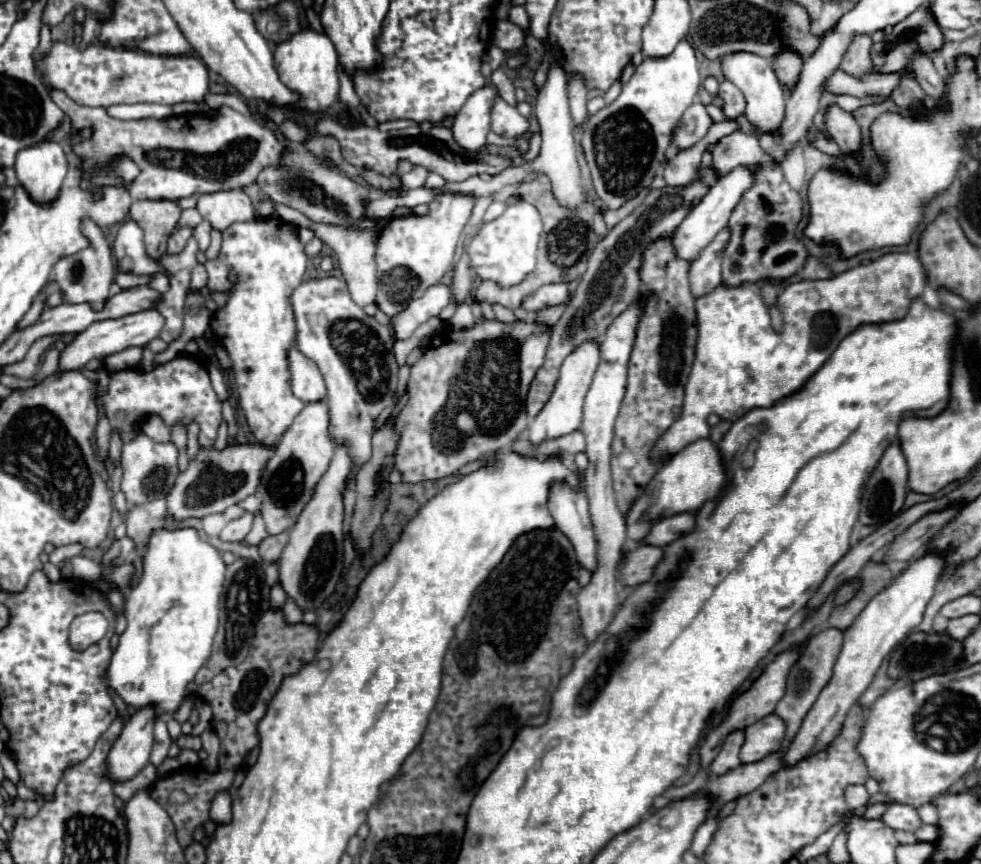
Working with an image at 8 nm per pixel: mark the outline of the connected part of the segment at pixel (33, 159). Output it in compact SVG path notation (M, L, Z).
M44 140L40 146L20 150L16 156L16 176L20 186L38 204L48 204L60 194L60 186L68 174L66 154L60 144Z

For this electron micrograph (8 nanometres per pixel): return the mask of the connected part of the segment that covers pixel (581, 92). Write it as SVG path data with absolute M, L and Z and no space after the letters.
M574 76L568 84L568 102L570 102L570 114L576 126L584 124L588 118L588 110L586 110L586 84L580 76Z

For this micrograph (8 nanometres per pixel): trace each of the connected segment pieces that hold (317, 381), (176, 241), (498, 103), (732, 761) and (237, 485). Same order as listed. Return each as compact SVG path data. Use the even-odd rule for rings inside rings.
M296 348L290 350L288 360L292 370L292 392L296 394L296 398L300 398L302 402L326 400L326 386L318 366Z
M180 228L178 232L174 232L170 238L168 238L168 254L180 254L188 242L188 238L192 236L192 230L190 228Z
M500 96L494 100L492 106L492 132L500 136L522 136L530 130L530 120L524 118L516 108L508 106Z
M734 730L730 732L724 742L722 742L722 748L718 752L718 756L714 758L712 762L712 772L716 774L726 774L728 770L734 770L742 764L740 760L740 748L744 744L744 730Z
M262 444L226 446L222 452L214 448L200 450L198 456L190 460L188 470L176 478L176 484L166 496L166 518L172 520L204 518L210 514L224 512L228 506L238 504L246 496L254 494L260 484L262 470L268 458L272 456L272 450L274 448L266 448Z

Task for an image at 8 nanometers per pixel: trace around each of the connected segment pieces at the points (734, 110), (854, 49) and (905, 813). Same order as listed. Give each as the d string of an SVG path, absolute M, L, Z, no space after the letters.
M724 80L720 84L720 98L724 100L724 114L728 118L736 118L736 116L740 116L744 112L744 106L746 106L744 96L732 82Z
M868 36L854 38L854 42L850 44L850 48L844 54L840 70L854 76L854 78L874 74L876 70L874 70L872 58L870 58L870 48L872 48L872 40Z
M892 802L888 806L882 820L884 820L884 824L892 826L894 830L918 830L922 826L918 810L914 810L914 806L898 804L898 802Z

